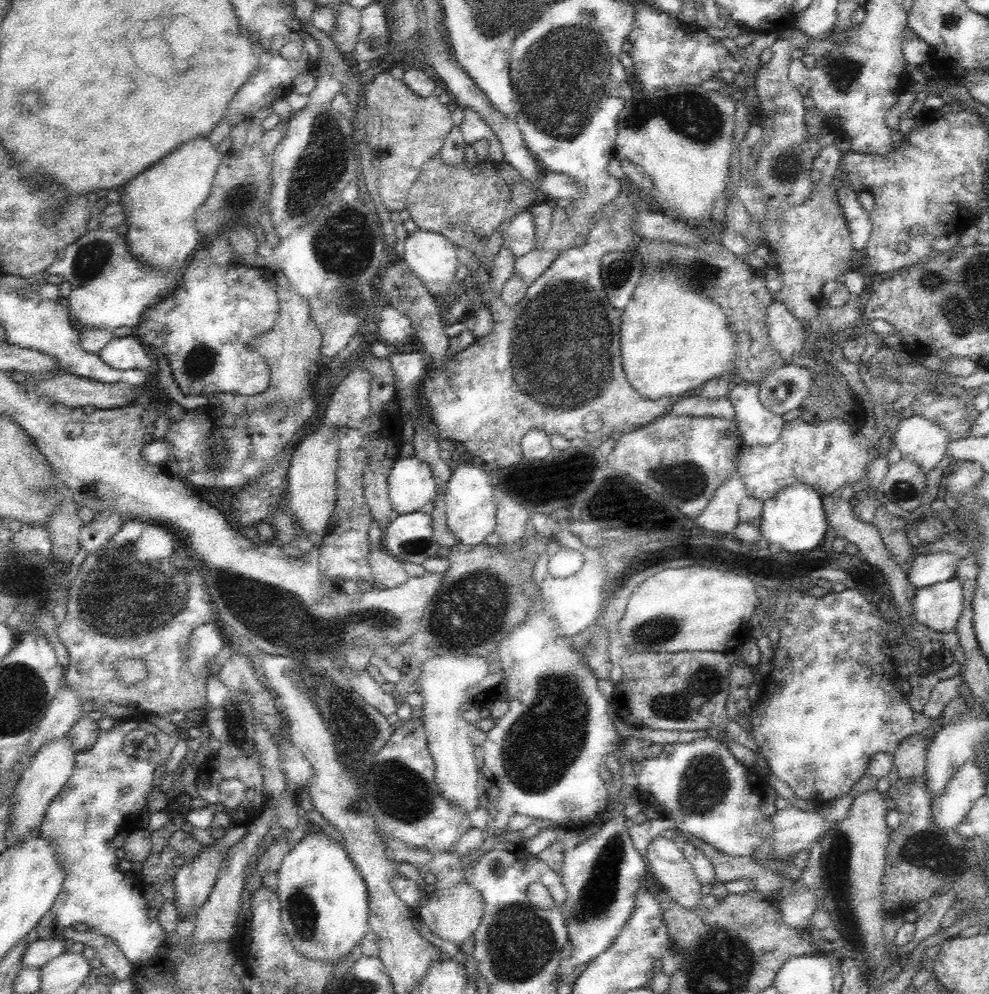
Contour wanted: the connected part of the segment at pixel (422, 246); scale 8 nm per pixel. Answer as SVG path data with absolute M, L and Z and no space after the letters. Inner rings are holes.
M419 229L414 234L406 237L402 257L408 268L419 277L434 297L445 300L451 296L454 274L459 265L457 246L454 243L450 242L439 232Z

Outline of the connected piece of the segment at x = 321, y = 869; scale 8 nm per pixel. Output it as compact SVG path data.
M310 826L284 857L277 870L277 880L282 928L296 952L302 956L328 962L342 959L367 935L370 929L367 886L342 842L333 841L322 830Z

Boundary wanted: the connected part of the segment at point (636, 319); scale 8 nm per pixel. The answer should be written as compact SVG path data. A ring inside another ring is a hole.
M654 270L641 276L621 316L621 363L625 377L640 396L650 400L662 397L676 400L683 397L680 394L696 392L712 378L733 374L736 345L732 342L734 333L728 327L724 311L708 296L694 294L688 283L684 284L676 273L668 270Z

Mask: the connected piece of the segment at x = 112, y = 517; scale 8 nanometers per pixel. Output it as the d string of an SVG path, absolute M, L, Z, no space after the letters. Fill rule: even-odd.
M114 511L96 513L91 522L84 523L81 527L81 548L88 554L100 551L103 548L102 544L108 543L124 522L124 519Z

